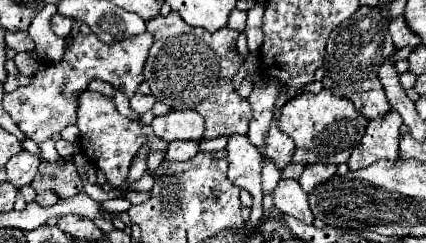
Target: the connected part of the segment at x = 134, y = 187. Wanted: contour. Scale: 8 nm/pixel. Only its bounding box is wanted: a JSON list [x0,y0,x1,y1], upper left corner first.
[129,175,157,191]

